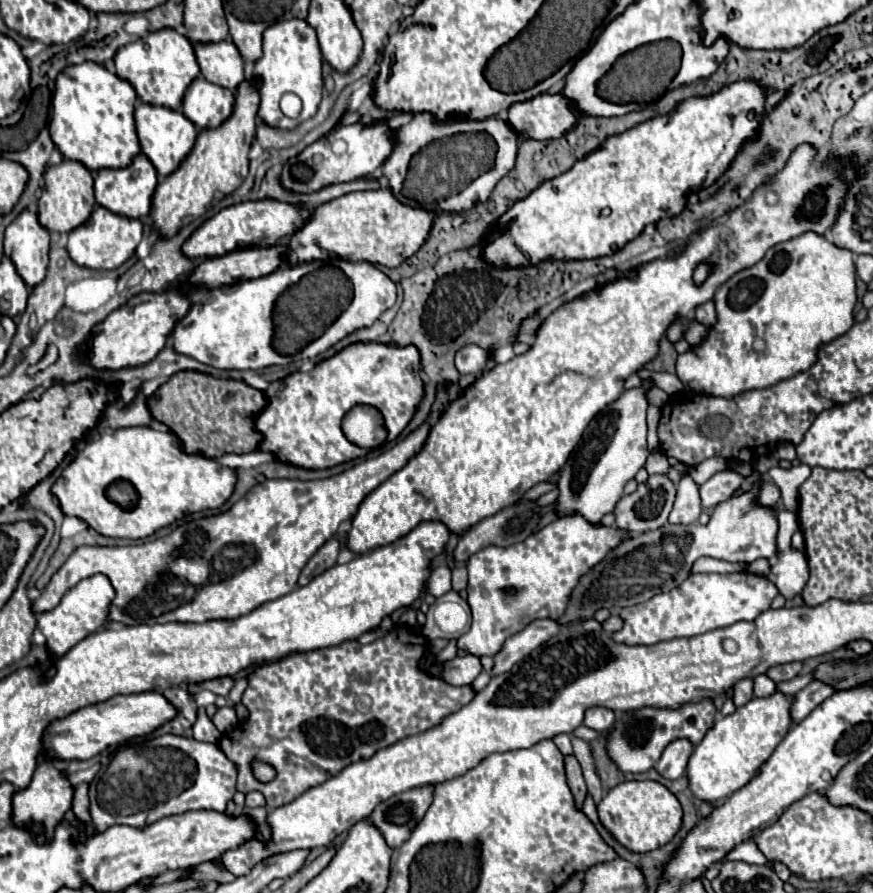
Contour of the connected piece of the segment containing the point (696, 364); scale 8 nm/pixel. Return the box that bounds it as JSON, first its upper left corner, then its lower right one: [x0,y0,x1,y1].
[676,231,856,397]

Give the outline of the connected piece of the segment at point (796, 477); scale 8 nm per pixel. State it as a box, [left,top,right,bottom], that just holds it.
[768,465,810,513]

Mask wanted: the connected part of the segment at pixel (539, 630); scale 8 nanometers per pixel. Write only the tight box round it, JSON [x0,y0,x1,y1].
[492,619,560,675]

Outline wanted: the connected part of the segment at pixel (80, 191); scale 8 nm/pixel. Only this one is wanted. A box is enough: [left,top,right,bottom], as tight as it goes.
[38,159,96,231]

